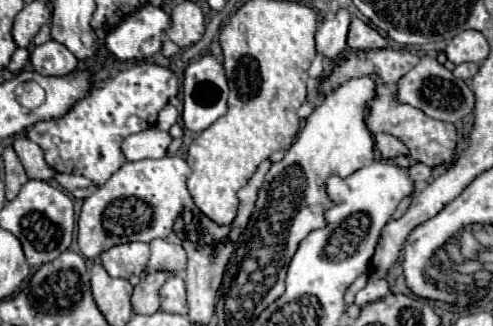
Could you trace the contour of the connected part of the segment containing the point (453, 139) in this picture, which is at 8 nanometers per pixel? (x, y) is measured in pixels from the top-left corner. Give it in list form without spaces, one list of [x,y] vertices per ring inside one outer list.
[[[384,48],[384,50],[346,50],[346,54],[338,60],[338,64],[334,64],[328,70],[328,74],[318,80],[316,94],[326,96],[352,78],[362,78],[362,76],[370,78],[376,84],[376,88],[374,88],[374,98],[368,102],[370,112],[366,116],[366,128],[372,134],[390,132],[390,134],[402,138],[402,142],[410,150],[412,160],[434,168],[434,166],[440,166],[440,164],[450,164],[454,160],[456,144],[458,144],[458,132],[456,132],[456,126],[452,122],[434,120],[434,118],[426,116],[422,110],[416,110],[414,106],[402,104],[398,100],[398,96],[396,96],[398,94],[398,80],[410,68],[414,68],[418,62],[420,62],[420,58],[416,54],[392,50],[392,48]]]

